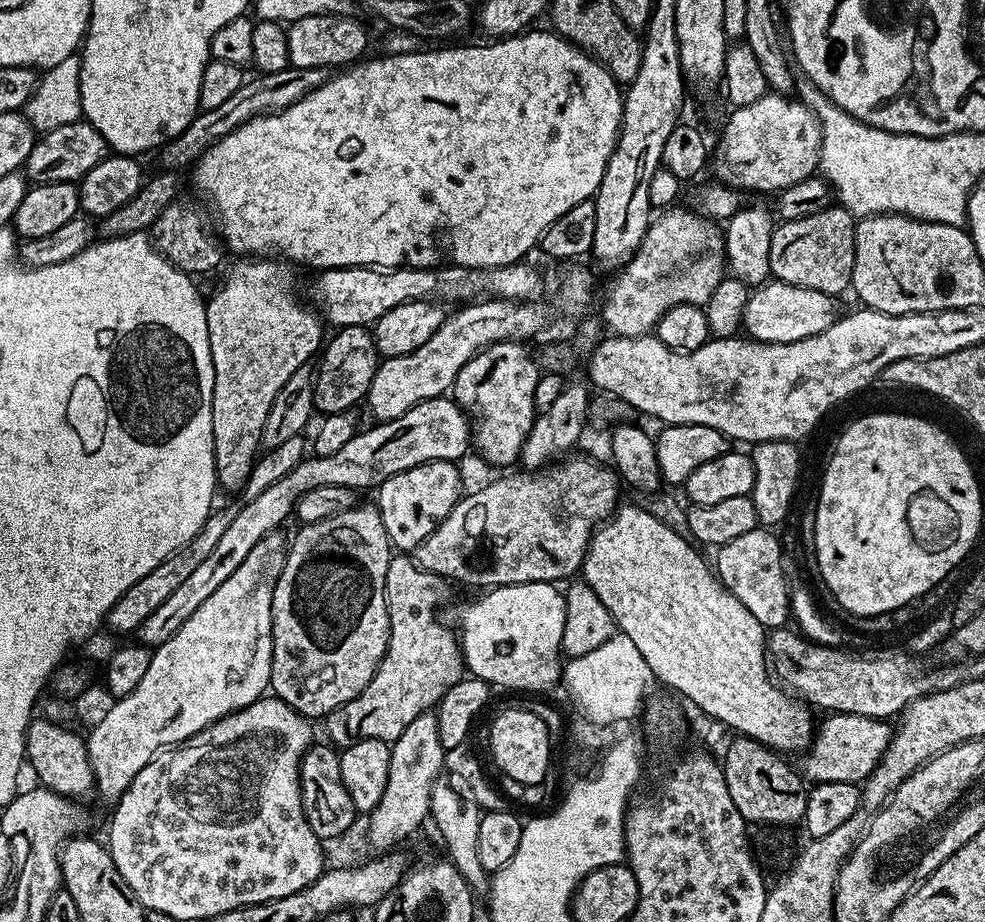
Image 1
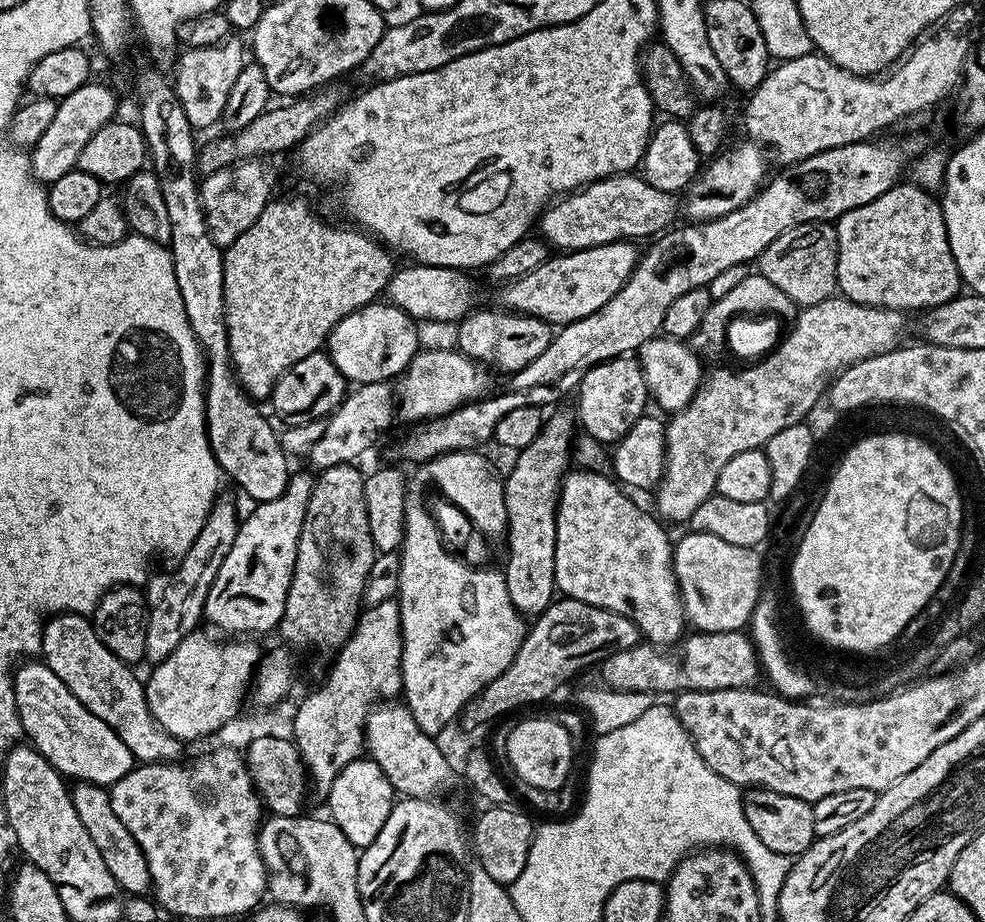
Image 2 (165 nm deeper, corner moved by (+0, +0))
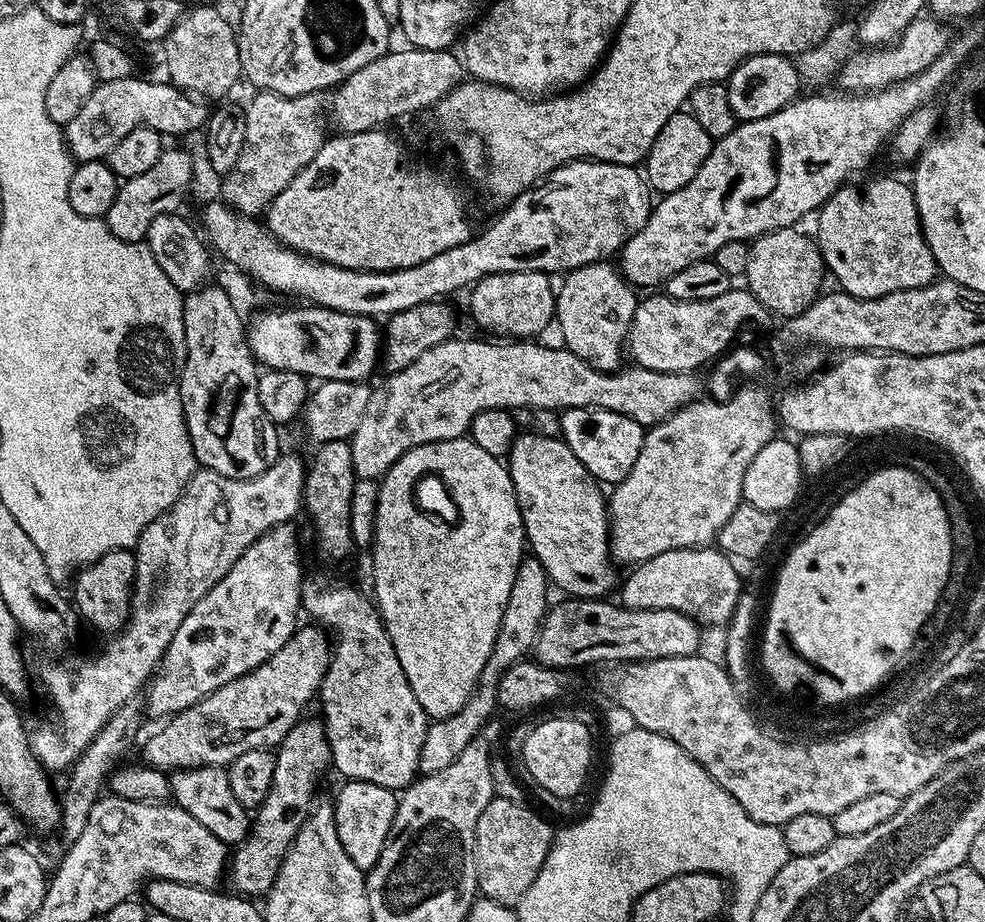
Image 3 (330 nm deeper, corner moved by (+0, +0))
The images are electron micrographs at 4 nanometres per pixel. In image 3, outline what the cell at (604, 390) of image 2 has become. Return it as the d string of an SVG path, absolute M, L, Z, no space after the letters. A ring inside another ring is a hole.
M612 262L587 264L567 273L556 292L555 327L560 327L563 347L582 358L594 370L614 372L626 356L628 331L636 313L638 292L624 279L623 272Z

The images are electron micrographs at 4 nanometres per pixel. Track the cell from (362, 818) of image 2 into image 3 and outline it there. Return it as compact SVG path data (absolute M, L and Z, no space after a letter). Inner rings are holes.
M350 780L341 785L340 793L334 799L338 842L342 842L342 850L350 854L350 862L354 862L354 866L365 870L373 868L388 841L398 803L397 793L374 782Z

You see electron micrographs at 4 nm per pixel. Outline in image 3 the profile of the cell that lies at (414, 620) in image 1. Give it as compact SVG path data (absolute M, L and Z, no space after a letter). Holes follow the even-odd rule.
M301 718L275 749L272 788L260 807L255 809L248 837L235 845L230 856L230 880L232 876L232 884L236 887L233 889L249 898L263 897L274 886L284 855L292 849L294 838L314 807L316 787L332 763L323 723L319 719L308 719Z

